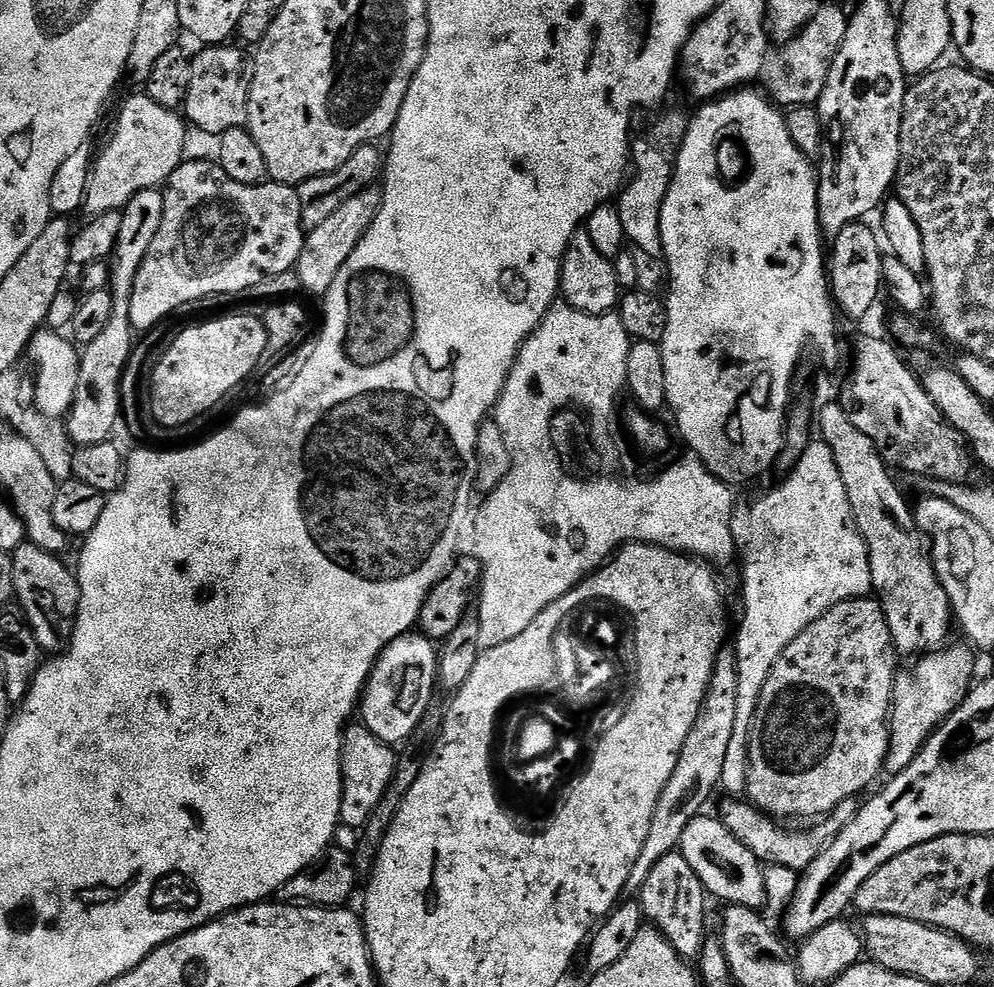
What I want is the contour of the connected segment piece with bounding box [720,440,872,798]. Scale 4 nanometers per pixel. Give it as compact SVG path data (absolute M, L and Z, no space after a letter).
M812 441L787 476L789 478L785 484L780 484L777 488L762 493L757 500L752 500L749 504L737 503L732 510L732 537L738 549L739 559L744 559L744 617L740 620L740 629L736 632L736 644L734 643L738 662L738 714L734 717L734 734L730 737L730 747L726 750L726 763L722 765L722 778L720 779L720 788L728 791L727 795L732 798L739 797L747 789L748 739L752 730L752 719L756 713L758 698L762 698L762 686L766 686L766 678L770 678L770 670L774 670L774 662L778 662L778 658L782 658L782 650L786 650L786 646L790 646L790 642L794 642L794 638L798 638L798 634L802 634L802 630L806 630L806 626L818 622L818 618L822 618L822 614L826 614L831 608L841 604L843 600L864 598L872 592L870 558L866 550L866 542L860 531L856 529L856 523L850 510L850 498L846 498L846 486L842 486L842 478L838 473L838 466L834 463L834 456L830 448L824 441Z

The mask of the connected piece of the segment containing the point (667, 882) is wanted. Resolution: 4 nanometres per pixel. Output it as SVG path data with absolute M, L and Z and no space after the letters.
M679 850L666 854L666 858L661 858L654 865L654 870L650 870L638 893L638 903L644 911L645 921L659 930L670 946L674 946L676 953L689 962L695 961L704 948L704 900L706 893L702 882L698 874L690 870L690 862L686 862Z

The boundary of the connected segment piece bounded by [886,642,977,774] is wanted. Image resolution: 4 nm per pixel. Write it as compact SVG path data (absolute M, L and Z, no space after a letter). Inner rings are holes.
M949 643L943 648L927 653L912 672L909 680L901 679L892 693L892 714L888 733L889 773L906 770L910 762L920 753L924 743L933 732L956 711L974 687L976 676L976 656L967 643ZM976 676L976 677L975 677ZM973 679L973 680L972 680Z

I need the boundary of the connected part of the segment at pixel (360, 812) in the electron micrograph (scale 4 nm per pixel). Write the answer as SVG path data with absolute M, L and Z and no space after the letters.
M352 722L345 727L340 751L340 777L344 794L340 801L340 824L363 829L364 823L382 802L386 790L396 773L397 753L393 745L382 742L362 722Z

